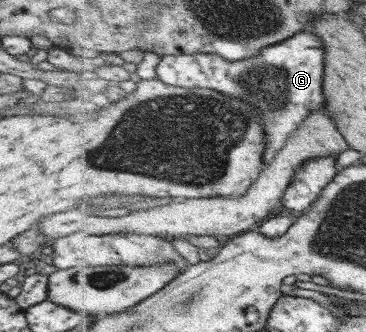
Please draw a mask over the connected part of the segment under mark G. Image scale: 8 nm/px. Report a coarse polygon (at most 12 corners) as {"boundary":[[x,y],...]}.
{"boundary":[[304,32],[248,60],[164,55],[158,79],[242,96],[271,164],[326,104],[324,40]]}

